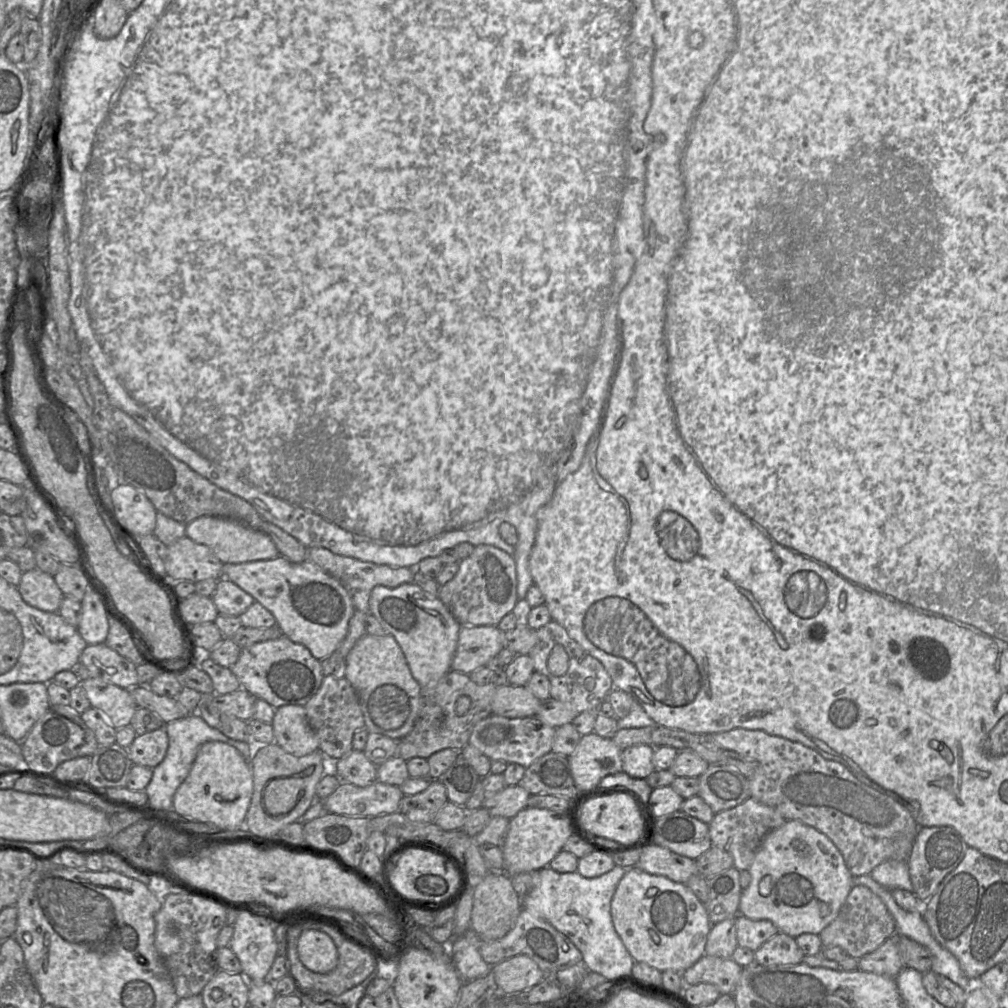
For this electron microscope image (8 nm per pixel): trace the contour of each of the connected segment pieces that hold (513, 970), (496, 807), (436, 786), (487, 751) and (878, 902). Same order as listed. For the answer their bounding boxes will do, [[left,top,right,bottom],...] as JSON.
[[492,955,544,994],[482,785,530,819],[399,779,447,823],[468,714,555,768],[819,884,895,959]]

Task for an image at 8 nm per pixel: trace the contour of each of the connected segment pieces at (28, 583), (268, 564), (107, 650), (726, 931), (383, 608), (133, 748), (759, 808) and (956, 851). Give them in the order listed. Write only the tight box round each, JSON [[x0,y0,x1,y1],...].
[[17,568,64,612],[223,556,355,660],[79,643,140,689],[705,917,738,958],[369,583,461,689],[127,727,168,767],[709,797,785,871],[908,827,968,904]]

